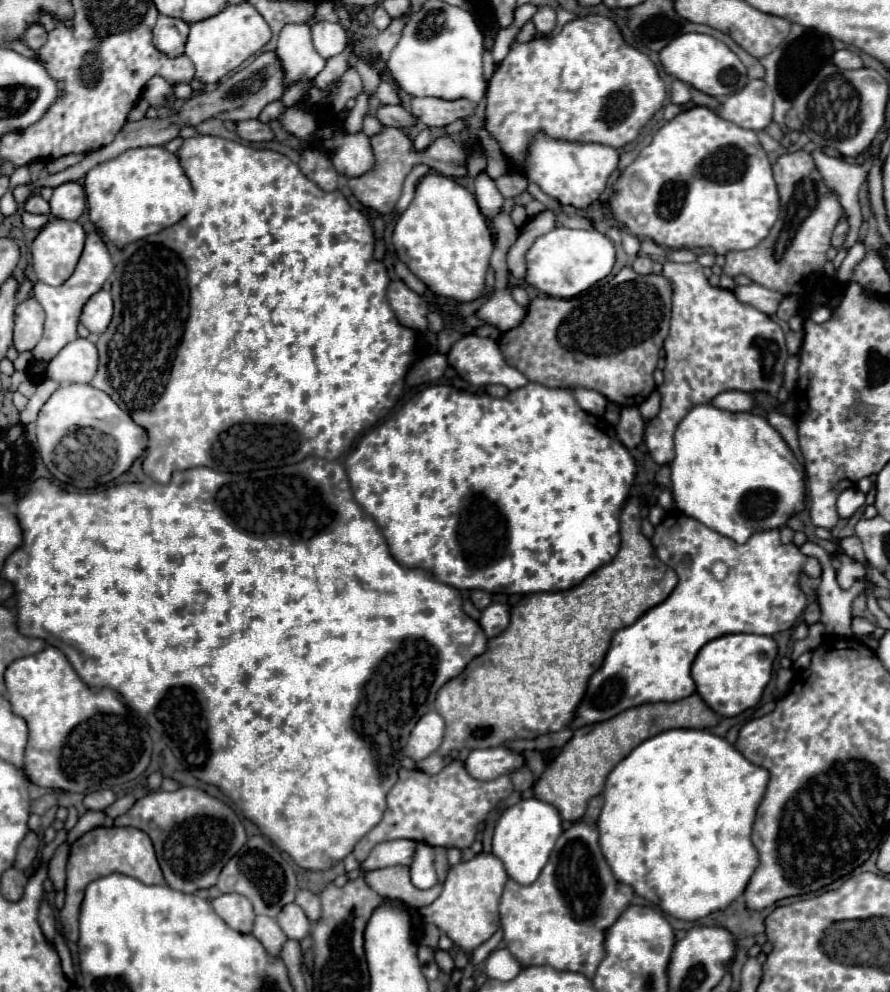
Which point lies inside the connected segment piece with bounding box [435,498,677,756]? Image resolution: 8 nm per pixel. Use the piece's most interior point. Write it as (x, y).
(531, 678)

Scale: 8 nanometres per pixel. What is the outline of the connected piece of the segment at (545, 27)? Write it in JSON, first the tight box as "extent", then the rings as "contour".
{"extent":[531,6,557,34],"contour":[[[541,6],[531,20],[533,20],[537,32],[549,34],[549,32],[555,28],[555,24],[557,24],[557,14],[555,14],[555,10],[549,8],[549,6]]]}

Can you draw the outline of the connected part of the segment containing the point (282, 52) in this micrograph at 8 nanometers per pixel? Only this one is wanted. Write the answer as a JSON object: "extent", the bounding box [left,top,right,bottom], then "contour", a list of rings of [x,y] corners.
{"extent":[277,22,325,84],"contour":[[[307,22],[283,26],[277,42],[277,56],[287,70],[289,84],[297,80],[313,80],[325,68],[325,60],[313,46],[311,26]]]}

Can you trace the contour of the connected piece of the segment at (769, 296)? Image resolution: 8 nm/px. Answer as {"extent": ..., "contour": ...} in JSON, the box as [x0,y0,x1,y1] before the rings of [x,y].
{"extent":[733,284,783,316],"contour":[[[759,284],[737,286],[733,290],[733,294],[735,294],[735,298],[739,302],[749,304],[749,306],[753,306],[753,308],[761,310],[763,314],[769,314],[769,316],[775,314],[775,310],[777,310],[777,306],[779,306],[779,302],[783,298],[779,292],[773,292],[773,290],[765,288],[765,286],[759,286]]]}

